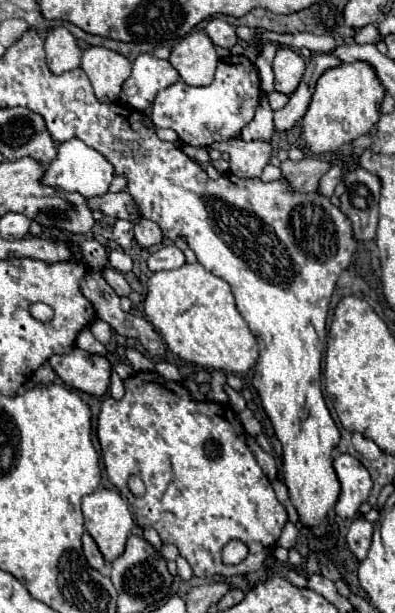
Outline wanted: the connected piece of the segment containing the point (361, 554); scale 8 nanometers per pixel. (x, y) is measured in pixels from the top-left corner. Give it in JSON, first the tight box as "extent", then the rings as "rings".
{"extent":[347,517,373,561],"rings":[[[359,517],[351,523],[349,533],[347,533],[347,543],[349,549],[355,553],[355,557],[361,561],[365,559],[369,545],[371,545],[371,535],[373,535],[373,523],[369,523],[367,519]]]}

